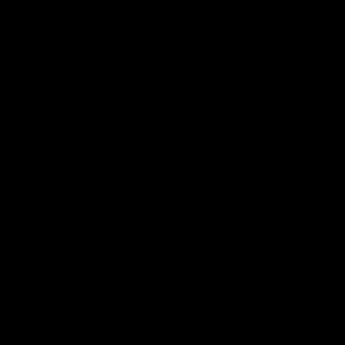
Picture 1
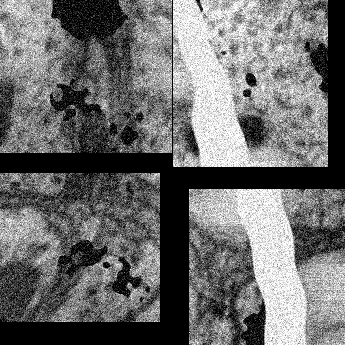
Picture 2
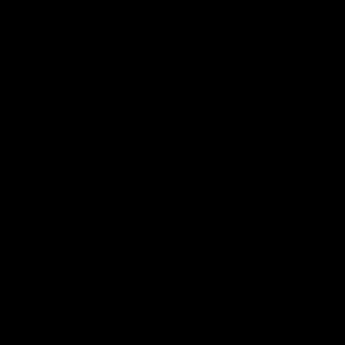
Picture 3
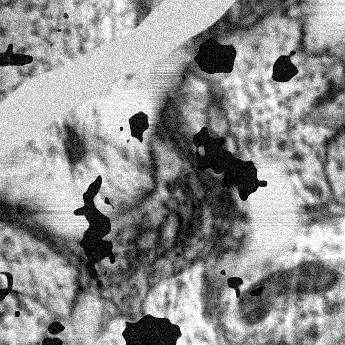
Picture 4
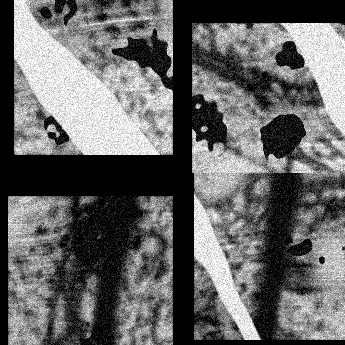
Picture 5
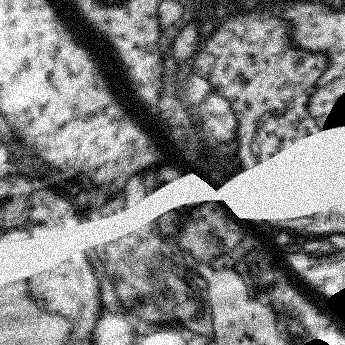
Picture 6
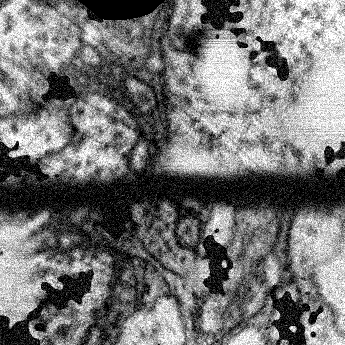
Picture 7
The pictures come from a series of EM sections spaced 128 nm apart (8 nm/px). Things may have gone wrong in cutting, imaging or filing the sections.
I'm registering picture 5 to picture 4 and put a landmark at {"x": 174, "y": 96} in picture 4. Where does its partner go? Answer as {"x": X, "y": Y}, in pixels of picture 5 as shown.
{"x": 78, "y": 288}

